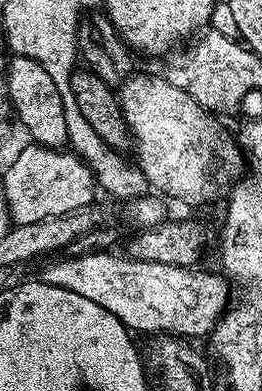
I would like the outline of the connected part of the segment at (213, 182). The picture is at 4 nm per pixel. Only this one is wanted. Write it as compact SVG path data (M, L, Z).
M136 71L120 82L118 96L120 110L128 124L134 150L136 149L135 164L144 172L149 186L157 194L165 198L177 197L180 201L208 201L215 195L216 185L228 187L239 178L236 176L239 175L240 168L245 168L246 158L240 151L237 138L233 134L231 137L222 126L216 125L217 118L194 99L190 99L186 91L174 87L162 75L151 77L148 73Z

